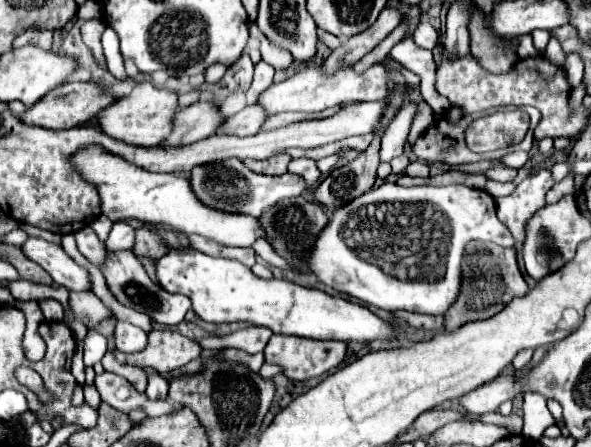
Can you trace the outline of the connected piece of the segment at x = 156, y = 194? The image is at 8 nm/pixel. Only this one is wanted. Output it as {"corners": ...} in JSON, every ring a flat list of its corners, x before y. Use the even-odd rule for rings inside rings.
{"corners":[[100,145,80,147,70,163,76,171,86,177,88,183,96,185,100,195,100,211,110,221,128,221,136,219,140,223,164,223,188,235,202,235,226,247,252,247,258,239,266,239,264,229,260,227,258,217,248,217,244,213,224,213,204,205,190,187,186,177,174,173,152,173,128,161,122,161,118,155,106,151]]}

